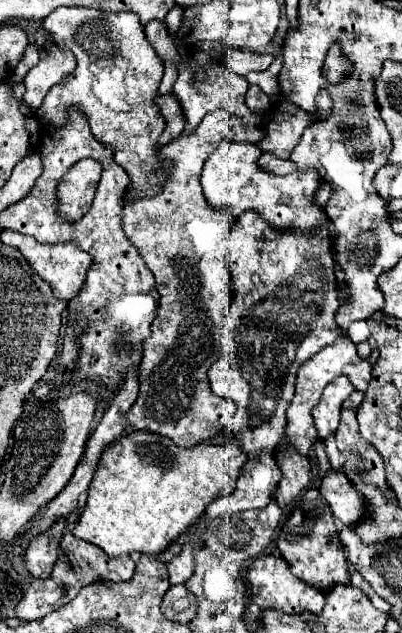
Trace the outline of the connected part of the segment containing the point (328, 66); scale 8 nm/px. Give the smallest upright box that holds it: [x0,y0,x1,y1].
[325,46,349,84]

